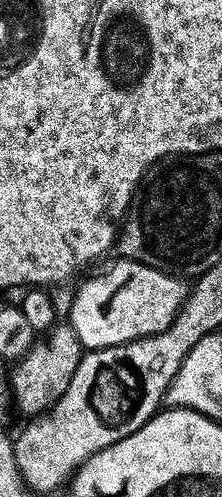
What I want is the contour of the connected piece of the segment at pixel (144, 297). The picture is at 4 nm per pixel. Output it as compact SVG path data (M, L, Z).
M127 258L121 259L121 264L113 266L109 272L88 280L76 292L72 300L72 321L70 327L76 334L77 340L85 349L123 347L136 340L149 340L162 335L182 312L186 299L185 281L170 276L167 272L159 272L142 262Z

